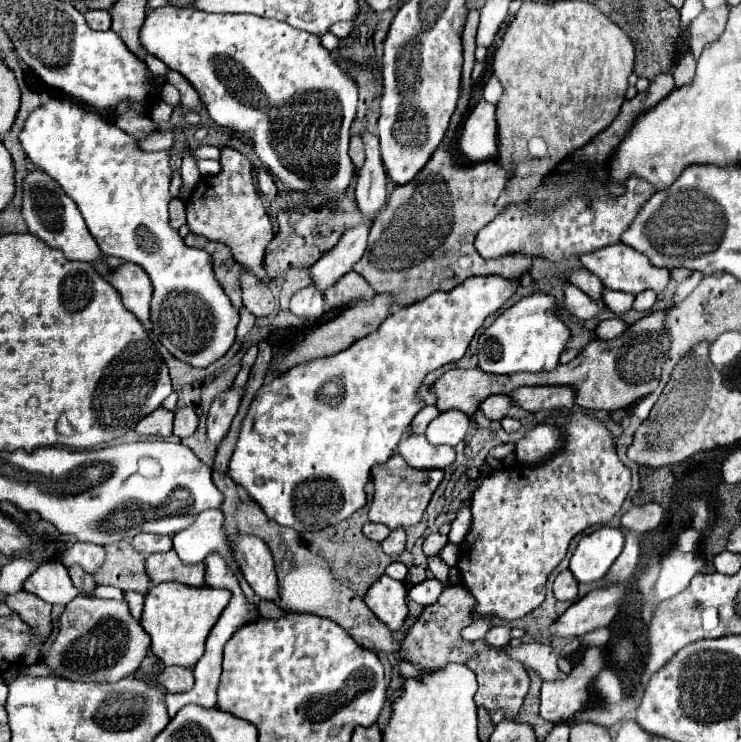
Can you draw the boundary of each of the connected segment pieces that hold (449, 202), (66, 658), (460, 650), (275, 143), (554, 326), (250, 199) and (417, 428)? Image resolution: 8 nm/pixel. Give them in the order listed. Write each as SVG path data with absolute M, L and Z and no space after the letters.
M451 130L413 182L393 190L385 210L373 222L363 258L353 266L377 294L391 294L399 306L415 304L439 290L453 290L471 276L501 274L519 282L531 268L531 258L523 254L501 260L483 260L477 254L473 240L477 230L501 212L495 202L509 180L509 172L495 158L487 162L457 162L451 146L455 138L457 130Z
M77 596L65 606L59 618L59 632L41 662L59 678L79 682L117 682L139 668L149 644L149 636L131 616L125 600Z
M459 584L447 586L447 590L439 596L439 600L427 606L423 614L419 616L419 620L405 634L403 654L399 654L399 660L417 662L427 672L443 668L451 662L467 664L475 672L479 682L479 690L475 694L477 706L485 706L489 712L503 708L507 712L507 718L513 720L529 690L527 670L521 666L521 662L515 662L499 648L487 646L483 640L477 640L477 642L463 640L461 630L471 624L471 618L473 618L471 594L467 594L467 590L463 590L463 586Z
M167 4L163 8L153 10L147 16L147 20L145 20L143 28L141 28L141 44L149 54L155 54L159 60L163 60L167 64L167 68L177 70L179 74L183 74L191 82L191 86L199 92L199 98L205 104L207 114L213 118L215 124L231 128L231 130L239 130L241 134L245 134L247 138L253 140L255 154L259 156L263 166L285 186L285 190L307 192L307 194L323 192L323 204L335 202L347 192L347 188L349 188L349 184L351 184L351 180L355 178L355 172L357 172L355 164L351 162L351 158L347 154L349 136L351 136L351 122L353 122L355 112L357 112L357 84L335 62L331 52L321 46L321 40L319 40L317 34L305 32L305 30L299 30L299 28L291 28L285 22L271 20L271 18L261 18L261 16L255 16L255 14L209 14L209 12L195 10L195 8L175 8L175 6Z
M531 294L521 298L515 306L495 318L495 322L479 336L479 368L489 374L515 374L515 372L543 372L555 370L559 356L567 346L571 332L557 316L553 296Z
M225 147L220 155L221 172L205 176L191 192L187 200L187 226L191 234L205 236L207 240L223 242L231 248L233 258L245 266L259 280L269 282L265 272L265 250L273 240L273 226L257 194L251 176L251 162L237 150Z
M425 406L411 422L411 428L413 428L413 434L423 434L423 430L427 428L427 424L439 414L439 410L435 406Z

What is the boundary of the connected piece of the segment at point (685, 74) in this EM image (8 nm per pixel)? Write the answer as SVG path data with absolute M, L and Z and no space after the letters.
M687 52L673 68L675 86L685 86L693 76L695 76L695 58L691 56L691 52Z

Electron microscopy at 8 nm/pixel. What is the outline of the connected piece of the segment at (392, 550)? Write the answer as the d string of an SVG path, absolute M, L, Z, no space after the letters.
M399 528L399 530L393 530L383 542L381 542L385 554L391 554L391 556L397 556L405 550L405 530Z

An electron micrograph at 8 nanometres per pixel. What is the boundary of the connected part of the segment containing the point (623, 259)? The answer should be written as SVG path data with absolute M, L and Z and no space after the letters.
M623 242L599 248L599 250L589 252L589 254L583 254L581 264L589 272L593 272L603 282L605 288L621 290L621 292L629 292L629 294L639 294L643 290L655 290L659 294L659 292L663 292L667 288L669 278L671 278L669 270L659 270L657 266L651 266L647 256L639 254L637 250L633 250L631 246L627 246Z

